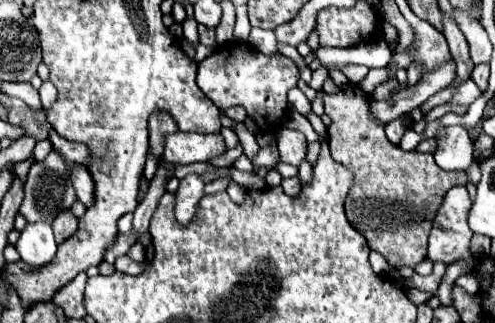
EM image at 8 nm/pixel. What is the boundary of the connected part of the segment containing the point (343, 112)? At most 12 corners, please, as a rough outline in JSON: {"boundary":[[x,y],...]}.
{"boundary":[[359,85],[325,95],[355,173],[349,223],[393,267],[425,259],[463,171],[393,145]]}

